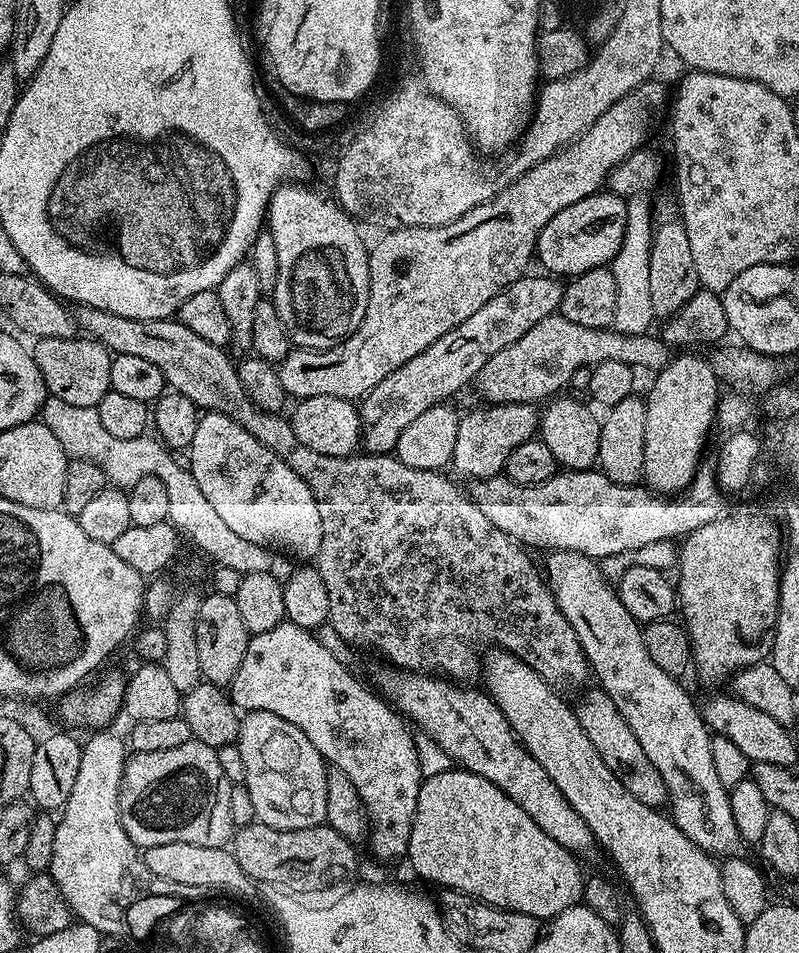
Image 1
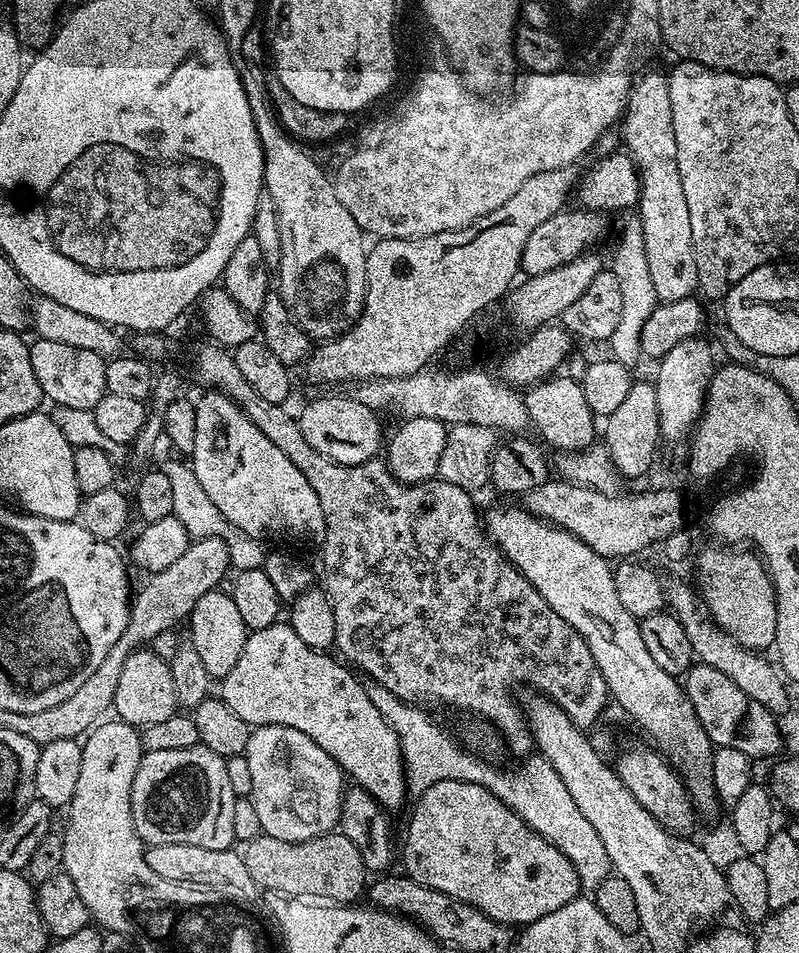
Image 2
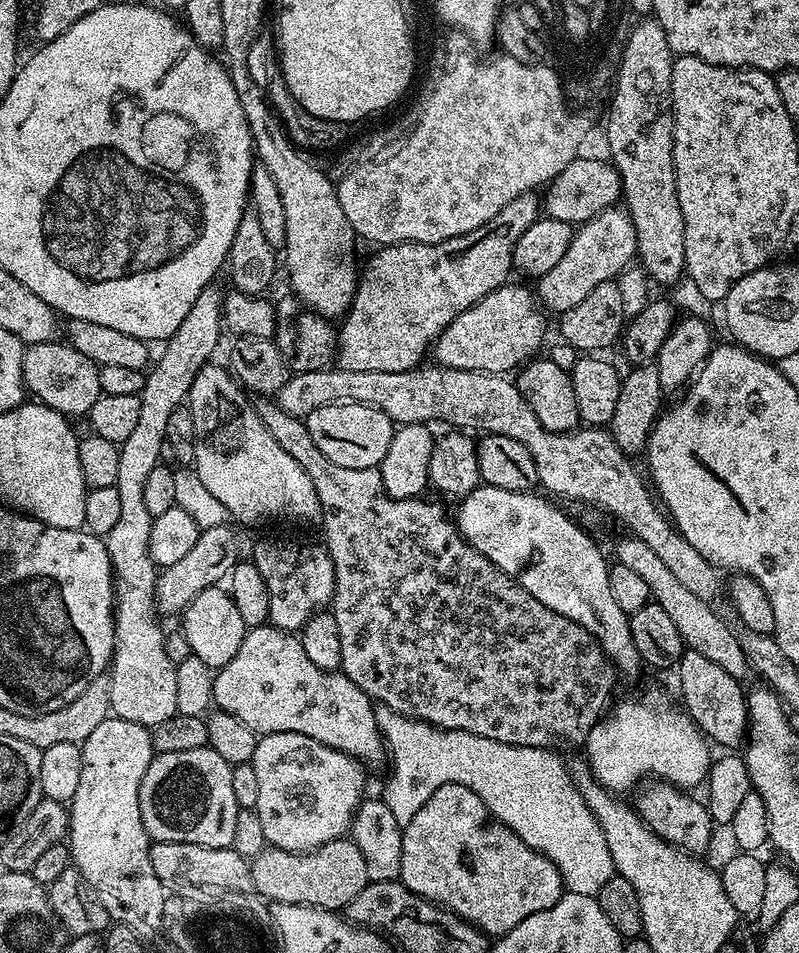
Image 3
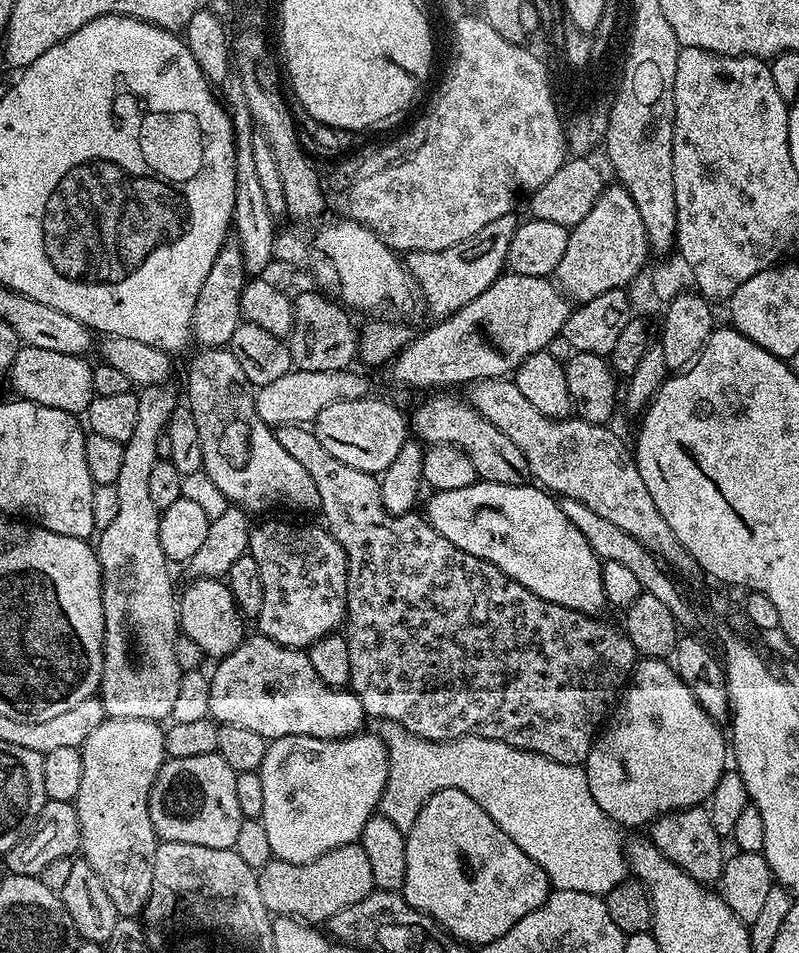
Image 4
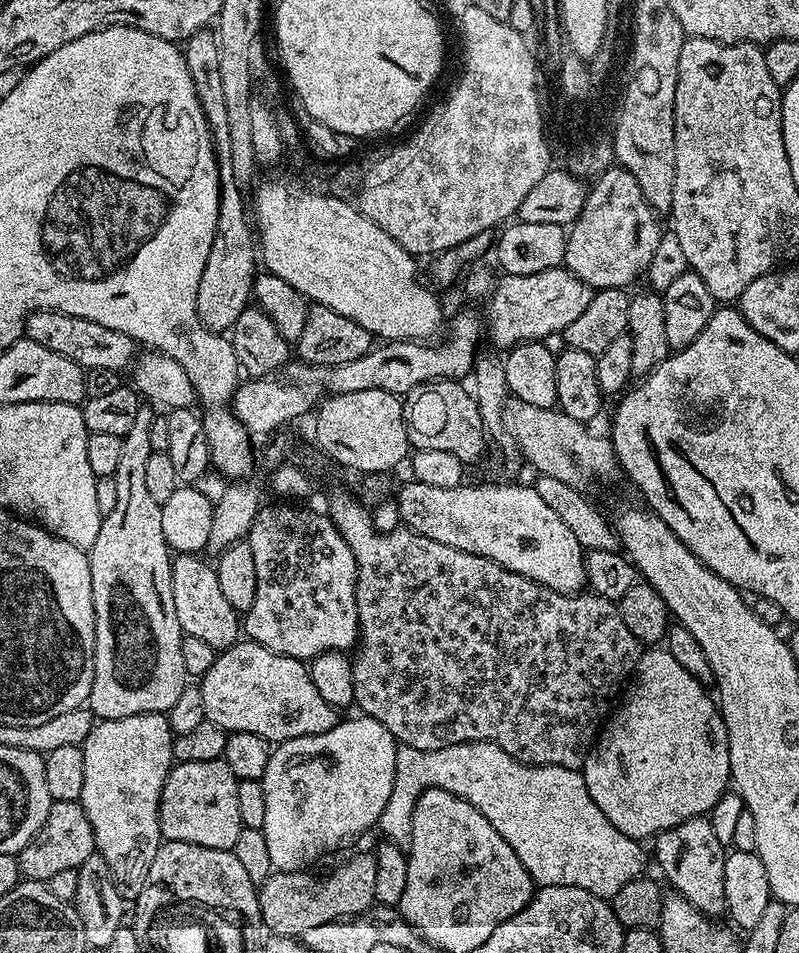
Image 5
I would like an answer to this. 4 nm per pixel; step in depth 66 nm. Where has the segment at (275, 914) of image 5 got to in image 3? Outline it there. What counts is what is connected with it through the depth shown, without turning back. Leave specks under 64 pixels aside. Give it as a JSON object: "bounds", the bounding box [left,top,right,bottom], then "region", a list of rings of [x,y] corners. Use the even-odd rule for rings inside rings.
{"bounds":[250,838,369,910],"region":[[[350,838],[331,840],[312,852],[287,852],[268,846],[257,856],[251,857],[250,867],[254,886],[260,895],[265,901],[277,904],[306,904],[309,908],[343,910],[358,895],[358,890],[362,890],[369,882],[366,858],[362,858],[362,850],[358,850],[358,846]]]}

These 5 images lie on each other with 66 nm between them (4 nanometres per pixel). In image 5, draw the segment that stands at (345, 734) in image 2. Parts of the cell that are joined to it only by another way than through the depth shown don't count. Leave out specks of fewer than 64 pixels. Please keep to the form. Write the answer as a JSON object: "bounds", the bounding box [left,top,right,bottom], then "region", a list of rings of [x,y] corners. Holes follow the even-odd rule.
{"bounds":[198,638,338,742],"region":[[[247,638],[237,639],[235,644],[223,649],[198,687],[205,720],[222,726],[229,734],[258,734],[263,740],[279,742],[317,736],[338,722],[337,709],[331,708],[326,698],[318,694],[305,661],[279,656]]]}

